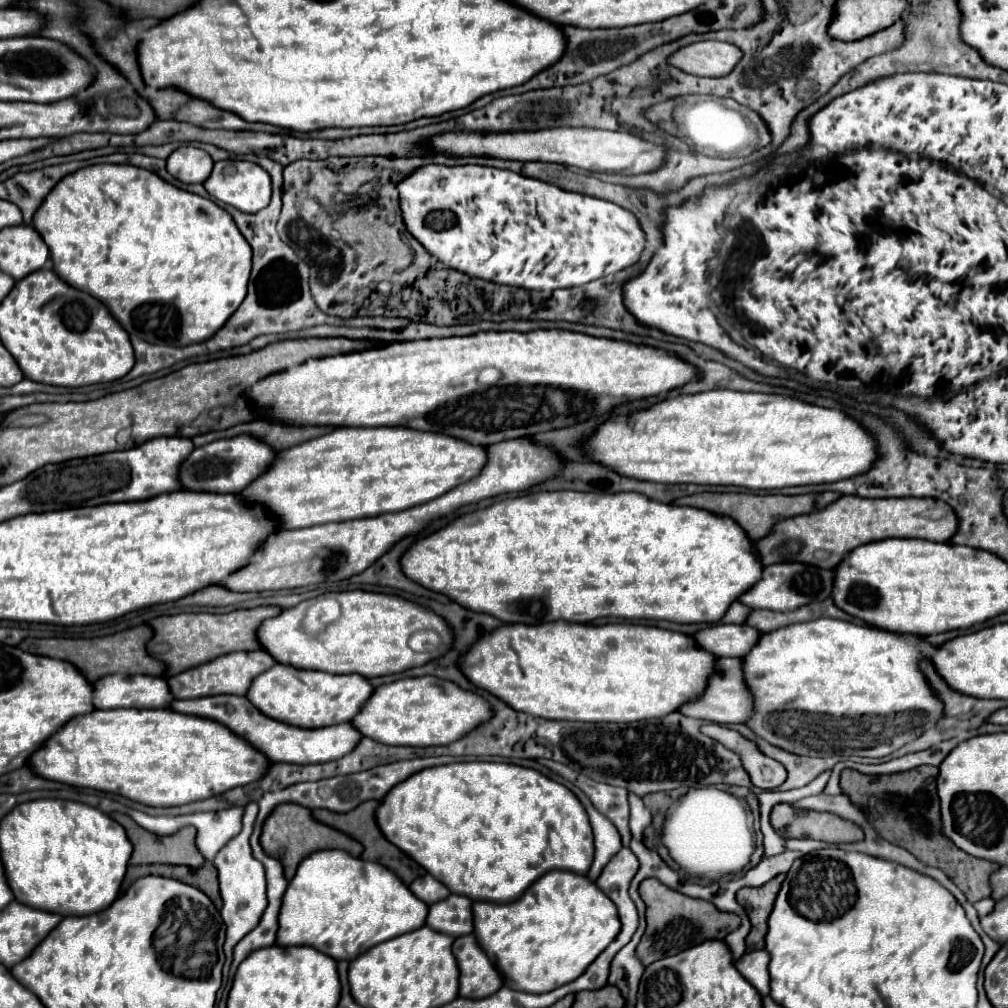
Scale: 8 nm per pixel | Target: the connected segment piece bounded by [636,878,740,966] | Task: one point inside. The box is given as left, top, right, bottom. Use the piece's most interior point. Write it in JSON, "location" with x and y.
{"location":[674,921]}

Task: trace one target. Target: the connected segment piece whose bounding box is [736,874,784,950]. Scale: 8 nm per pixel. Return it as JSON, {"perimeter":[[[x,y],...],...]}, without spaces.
{"perimeter":[[[778,874],[770,882],[758,888],[742,888],[736,896],[738,904],[748,912],[752,930],[746,938],[746,950],[760,950],[764,948],[764,936],[766,936],[766,922],[772,912],[774,900],[780,892],[780,884],[784,880],[784,874]]]}

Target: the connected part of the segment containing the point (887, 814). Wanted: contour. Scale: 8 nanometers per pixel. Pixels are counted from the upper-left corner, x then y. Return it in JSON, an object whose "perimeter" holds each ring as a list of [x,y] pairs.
{"perimeter":[[[920,766],[916,770],[892,776],[864,776],[854,770],[842,770],[840,788],[852,804],[864,810],[878,836],[884,836],[884,840],[888,840],[890,844],[906,848],[926,866],[940,868],[964,892],[968,902],[974,904],[990,896],[988,876],[1000,866],[964,854],[960,848],[952,846],[952,842],[948,842],[944,834],[940,834],[940,802],[936,794],[936,776],[938,768],[934,766]]]}

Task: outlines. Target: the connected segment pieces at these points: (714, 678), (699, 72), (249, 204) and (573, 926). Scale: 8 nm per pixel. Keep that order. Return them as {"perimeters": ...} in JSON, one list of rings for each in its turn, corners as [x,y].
{"perimeters":[[[[718,658],[714,662],[714,672],[710,674],[708,686],[704,688],[704,692],[694,700],[684,702],[678,708],[678,712],[690,718],[700,718],[700,720],[716,722],[716,724],[744,722],[744,718],[752,714],[752,698],[748,694],[748,688],[744,686],[744,674],[740,672],[740,666],[742,666],[740,658]]],[[[714,40],[688,44],[666,58],[670,66],[694,76],[724,76],[732,72],[732,66],[736,66],[738,60],[740,50],[736,46]]],[[[244,160],[216,162],[212,174],[204,182],[204,188],[216,200],[220,200],[224,204],[230,204],[230,206],[238,208],[240,212],[248,212],[248,214],[256,214],[258,210],[268,206],[268,198],[272,194],[268,172],[264,168],[260,168],[260,166],[256,166],[254,162],[244,162]]],[[[552,870],[516,902],[472,902],[474,936],[512,990],[544,994],[576,980],[620,932],[614,902],[586,876]]]]}

